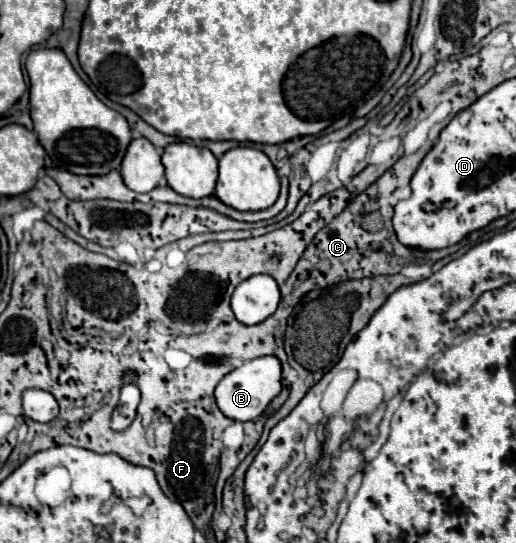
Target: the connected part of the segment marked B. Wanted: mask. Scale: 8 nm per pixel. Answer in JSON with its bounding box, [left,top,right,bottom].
[214,357,282,423]

